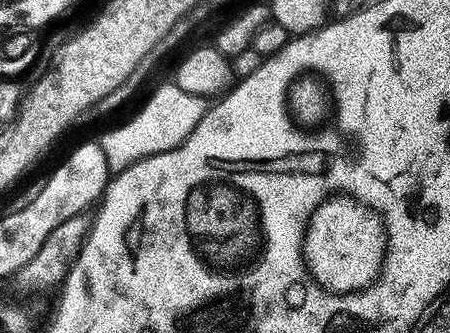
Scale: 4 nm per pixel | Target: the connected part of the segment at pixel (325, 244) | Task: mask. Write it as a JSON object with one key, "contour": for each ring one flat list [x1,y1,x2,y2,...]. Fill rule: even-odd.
{"contour":[[335,195,321,201,314,209,310,222,306,224,306,237,302,241,302,256,306,258,306,268,311,277,324,289,336,294,356,293,366,289,378,278,382,271,382,261,386,257,386,222,381,213,361,205,353,197]]}

